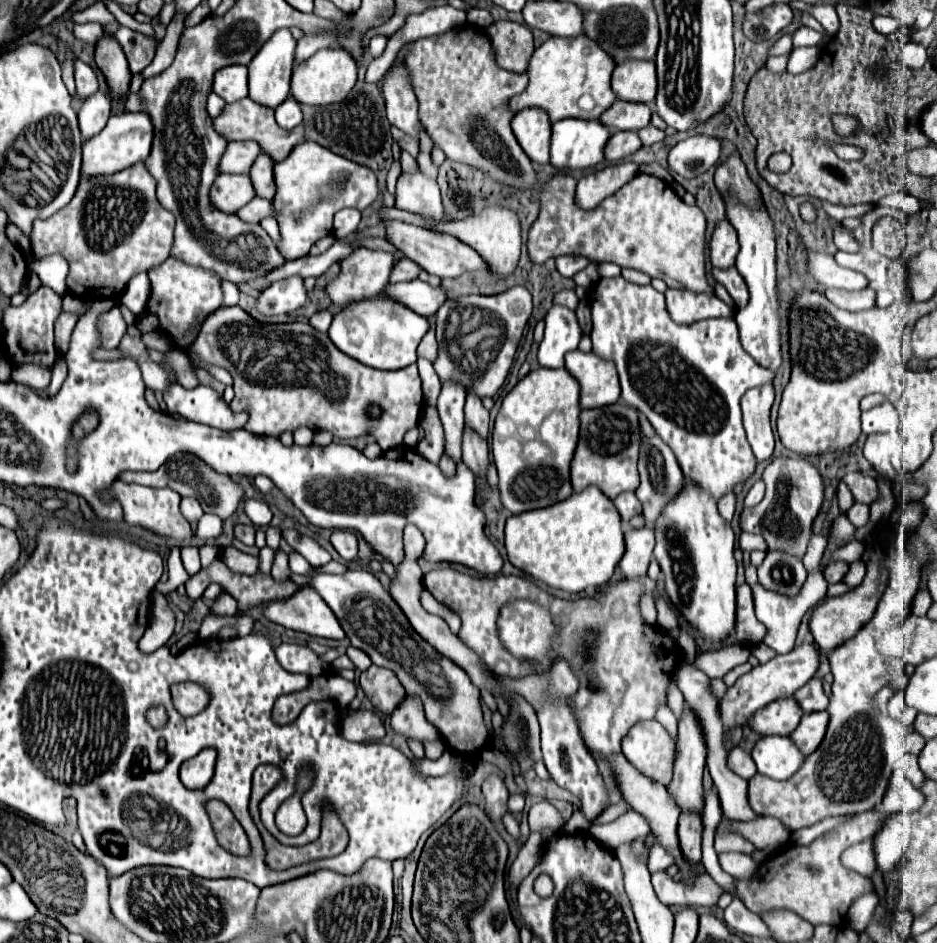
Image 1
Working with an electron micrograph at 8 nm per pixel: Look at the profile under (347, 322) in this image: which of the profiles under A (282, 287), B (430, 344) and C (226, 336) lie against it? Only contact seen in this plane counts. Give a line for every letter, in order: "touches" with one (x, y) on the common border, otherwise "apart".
A: apart
B: touches (423, 336)
C: touches (360, 361)

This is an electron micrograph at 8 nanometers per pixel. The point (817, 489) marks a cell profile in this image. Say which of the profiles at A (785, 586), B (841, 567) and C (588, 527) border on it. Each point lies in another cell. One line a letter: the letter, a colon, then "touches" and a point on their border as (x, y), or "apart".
A: touches (785, 553)
B: apart
C: apart

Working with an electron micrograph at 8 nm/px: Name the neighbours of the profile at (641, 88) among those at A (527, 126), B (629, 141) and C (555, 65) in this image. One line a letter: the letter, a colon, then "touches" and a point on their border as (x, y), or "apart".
A: apart
B: apart
C: touches (611, 84)

